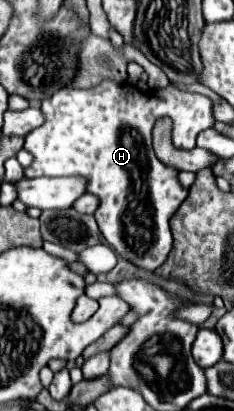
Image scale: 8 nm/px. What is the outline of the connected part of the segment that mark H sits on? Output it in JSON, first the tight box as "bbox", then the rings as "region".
{"bbox":[24,80,216,270],"region":[[[104,80],[88,90],[58,92],[56,96],[42,102],[44,124],[26,134],[24,148],[34,156],[32,164],[26,168],[28,178],[36,176],[82,176],[86,178],[86,192],[100,198],[100,206],[94,212],[102,236],[110,246],[136,266],[144,270],[156,270],[168,256],[172,248],[170,218],[178,206],[188,196],[188,190],[180,186],[176,174],[178,170],[164,166],[152,150],[152,128],[158,118],[172,118],[172,144],[182,150],[196,146],[196,136],[216,124],[212,114],[212,100],[198,92],[186,92],[176,86],[168,86],[154,92],[142,92],[130,84],[118,84],[114,80]]]}

